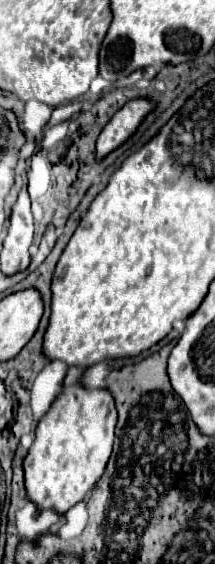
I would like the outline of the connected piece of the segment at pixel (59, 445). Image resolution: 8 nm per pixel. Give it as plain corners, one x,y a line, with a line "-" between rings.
78,376
76,382
64,386
54,398
38,422
34,444
24,458
28,500
38,508
52,508
58,514
68,512
84,500
86,492
104,472
112,454
114,428
118,422
114,396
108,388
86,388
82,378
84,376

